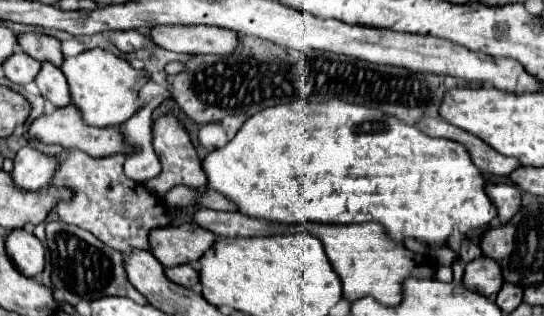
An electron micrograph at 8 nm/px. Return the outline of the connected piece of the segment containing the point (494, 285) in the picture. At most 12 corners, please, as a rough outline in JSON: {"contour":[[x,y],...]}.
{"contour":[[478,257],[466,265],[462,285],[480,295],[500,291],[502,269]]}

